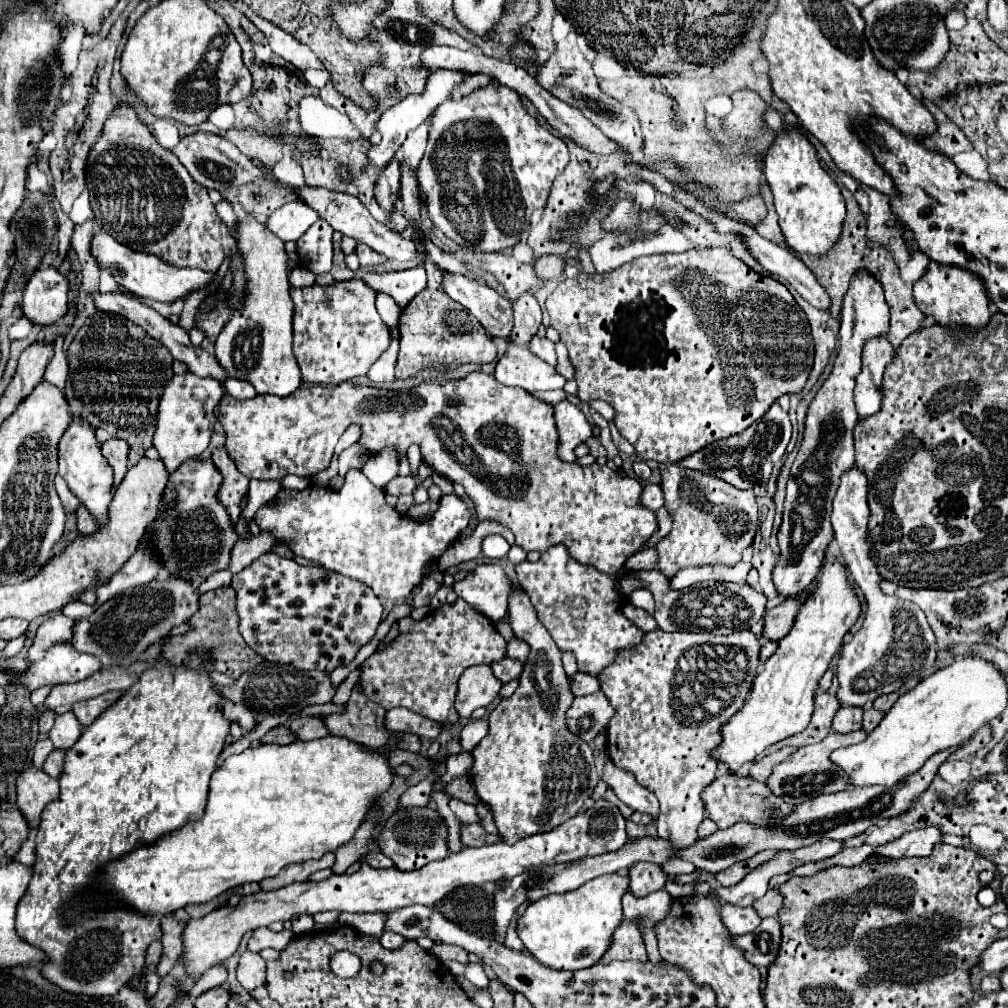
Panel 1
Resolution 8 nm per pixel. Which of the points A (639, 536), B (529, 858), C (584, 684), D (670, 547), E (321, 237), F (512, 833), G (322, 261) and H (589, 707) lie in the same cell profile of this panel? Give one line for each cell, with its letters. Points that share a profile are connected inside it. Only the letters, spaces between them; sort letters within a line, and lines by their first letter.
A
B
C
D
E G
F
H

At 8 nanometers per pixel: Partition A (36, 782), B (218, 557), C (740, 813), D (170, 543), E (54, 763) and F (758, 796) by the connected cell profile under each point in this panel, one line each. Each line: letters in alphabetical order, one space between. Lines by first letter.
A
B D
C F
E

